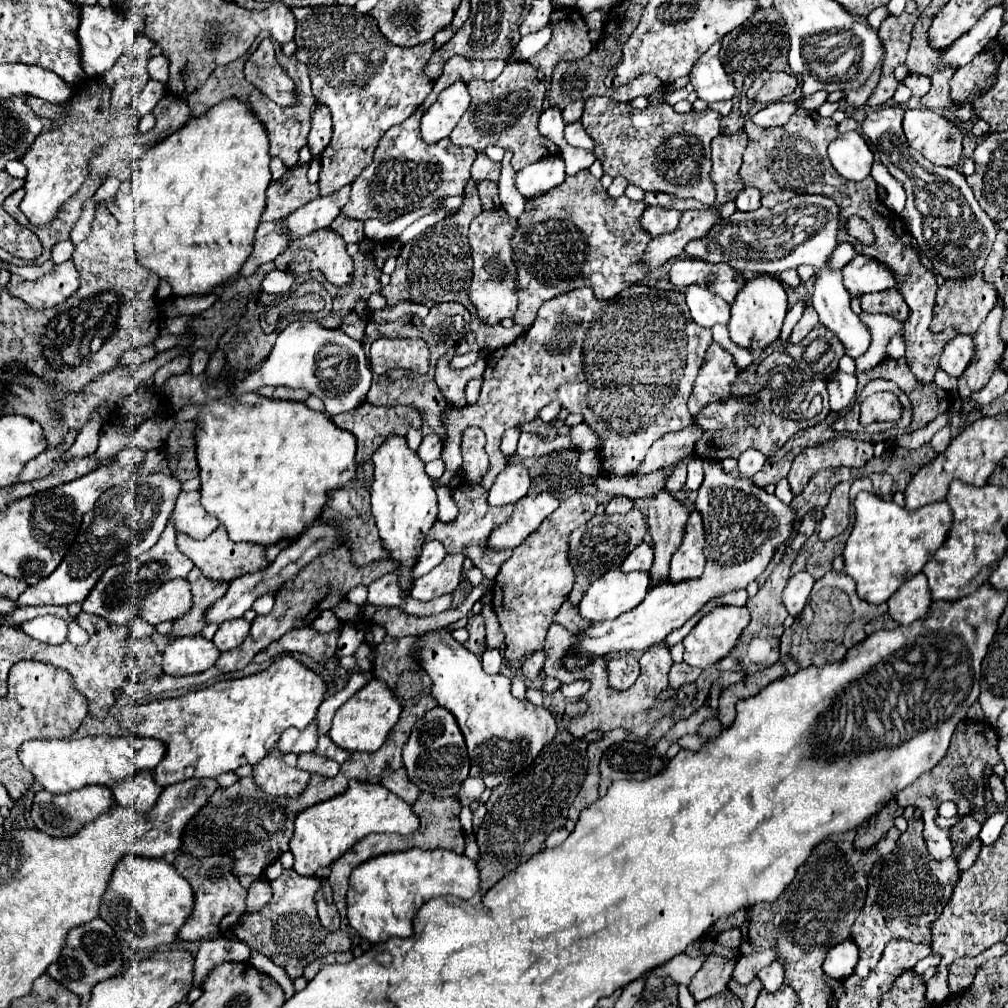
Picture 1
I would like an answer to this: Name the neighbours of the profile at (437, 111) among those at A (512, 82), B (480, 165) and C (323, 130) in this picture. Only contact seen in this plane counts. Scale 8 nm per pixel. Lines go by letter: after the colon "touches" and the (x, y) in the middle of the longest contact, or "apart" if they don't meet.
A: touches (464, 111)
B: apart
C: apart

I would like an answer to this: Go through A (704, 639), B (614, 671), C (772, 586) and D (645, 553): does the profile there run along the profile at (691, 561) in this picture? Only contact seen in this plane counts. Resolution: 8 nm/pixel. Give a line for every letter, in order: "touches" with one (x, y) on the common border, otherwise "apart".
A: apart
B: apart
C: apart
D: apart

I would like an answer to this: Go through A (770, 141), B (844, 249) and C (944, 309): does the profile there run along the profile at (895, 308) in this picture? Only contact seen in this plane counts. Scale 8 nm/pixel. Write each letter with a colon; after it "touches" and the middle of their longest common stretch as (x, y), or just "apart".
A: touches (905, 303)
B: apart
C: apart

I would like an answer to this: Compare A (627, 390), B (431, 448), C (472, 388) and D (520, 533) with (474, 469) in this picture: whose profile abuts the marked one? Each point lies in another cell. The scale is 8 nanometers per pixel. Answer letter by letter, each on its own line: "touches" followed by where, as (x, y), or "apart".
A: touches (484, 448)
B: apart
C: apart
D: apart

